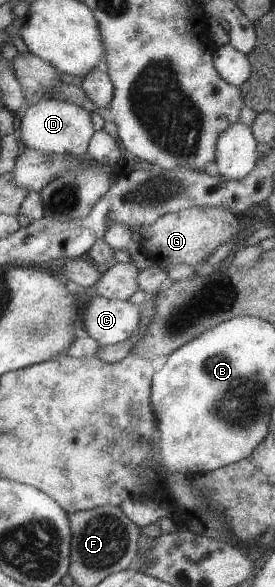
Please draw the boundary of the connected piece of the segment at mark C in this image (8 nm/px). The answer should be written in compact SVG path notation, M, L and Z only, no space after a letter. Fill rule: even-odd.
M97 296L86 304L82 324L89 337L107 346L121 342L135 332L139 313L138 304Z

